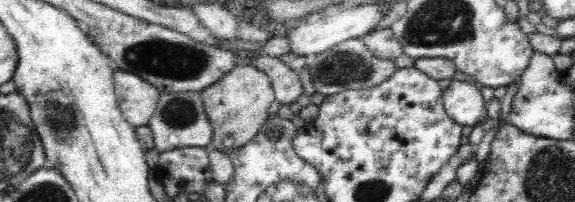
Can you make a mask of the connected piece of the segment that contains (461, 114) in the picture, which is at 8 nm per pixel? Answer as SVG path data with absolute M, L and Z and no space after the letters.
M453 79L445 91L441 102L445 112L463 126L474 126L485 116L486 104L474 83Z

